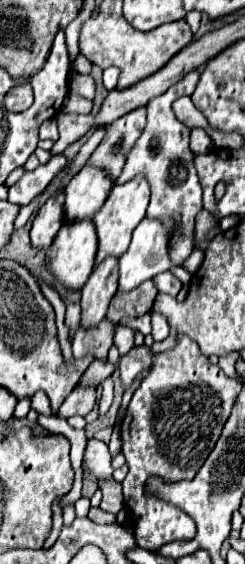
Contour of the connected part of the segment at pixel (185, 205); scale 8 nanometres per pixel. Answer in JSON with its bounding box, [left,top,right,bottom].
[118,69,202,265]

